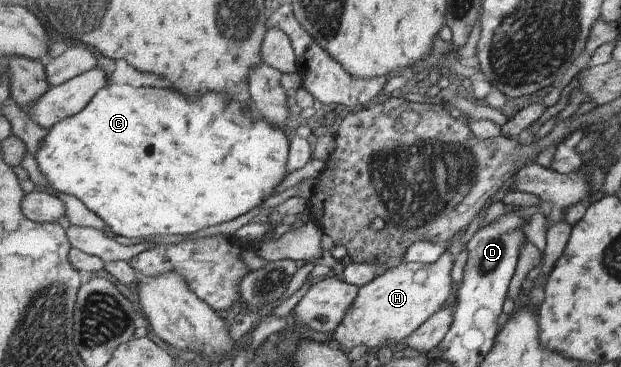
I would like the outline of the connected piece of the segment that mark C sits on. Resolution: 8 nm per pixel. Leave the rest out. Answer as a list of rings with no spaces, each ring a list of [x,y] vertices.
[[[112,84],[109,85],[107,88],[104,88],[93,100],[90,102],[90,105],[79,114],[72,116],[71,118],[62,120],[59,124],[56,124],[49,132],[49,136],[42,141],[42,145],[37,153],[37,162],[38,167],[41,172],[46,176],[46,179],[51,183],[51,186],[58,191],[59,194],[65,193],[74,197],[77,197],[79,200],[82,200],[84,204],[90,208],[93,212],[96,212],[101,218],[106,220],[106,223],[111,227],[111,229],[116,233],[116,236],[119,236],[121,239],[129,239],[129,240],[138,240],[140,238],[148,239],[149,237],[154,236],[186,236],[187,234],[194,234],[195,232],[201,232],[205,229],[208,229],[210,226],[216,226],[225,222],[229,222],[232,220],[236,220],[236,218],[240,218],[240,216],[244,216],[248,214],[251,210],[254,210],[257,206],[260,206],[262,202],[268,199],[272,192],[276,190],[276,186],[280,186],[284,180],[286,180],[286,176],[289,175],[288,170],[286,170],[286,166],[288,166],[288,156],[290,156],[290,146],[291,141],[288,138],[288,134],[282,131],[279,127],[275,126],[275,123],[272,123],[270,119],[267,118],[266,115],[262,115],[259,110],[255,108],[252,112],[255,114],[254,117],[248,115],[248,126],[244,128],[244,122],[240,124],[240,122],[236,122],[236,116],[232,116],[232,114],[238,114],[240,112],[240,108],[228,108],[228,98],[224,98],[224,96],[220,96],[220,94],[208,94],[206,98],[202,98],[202,100],[198,100],[198,102],[190,102],[184,94],[176,94],[174,90],[168,90],[168,88],[134,88],[134,86],[128,86],[122,84]]]

